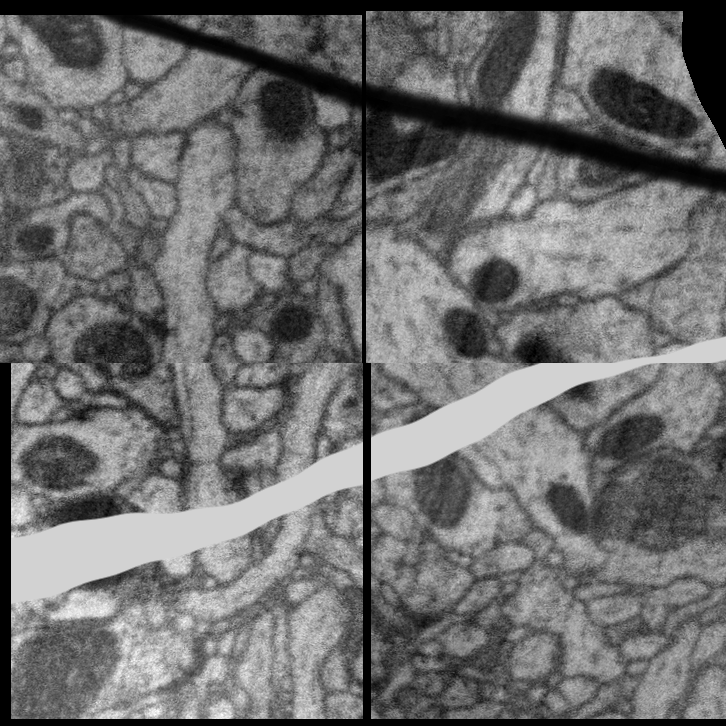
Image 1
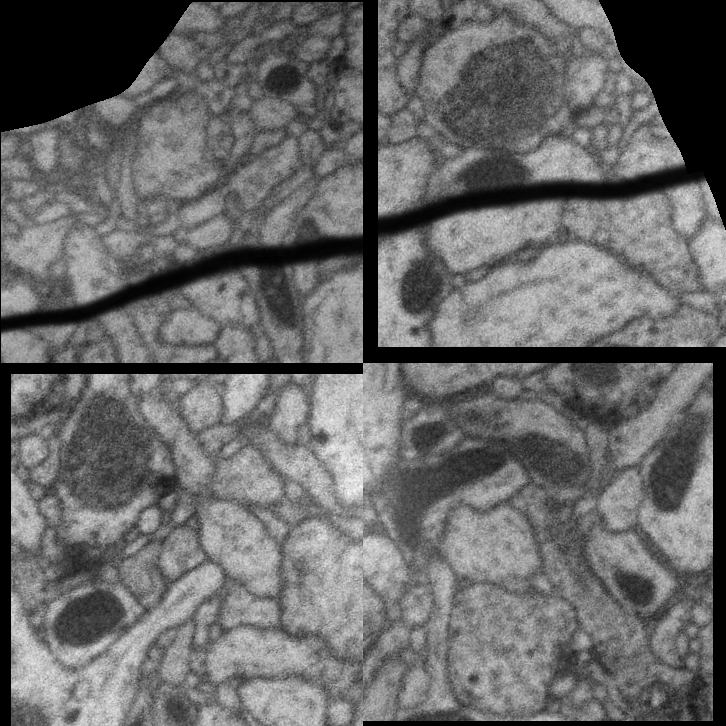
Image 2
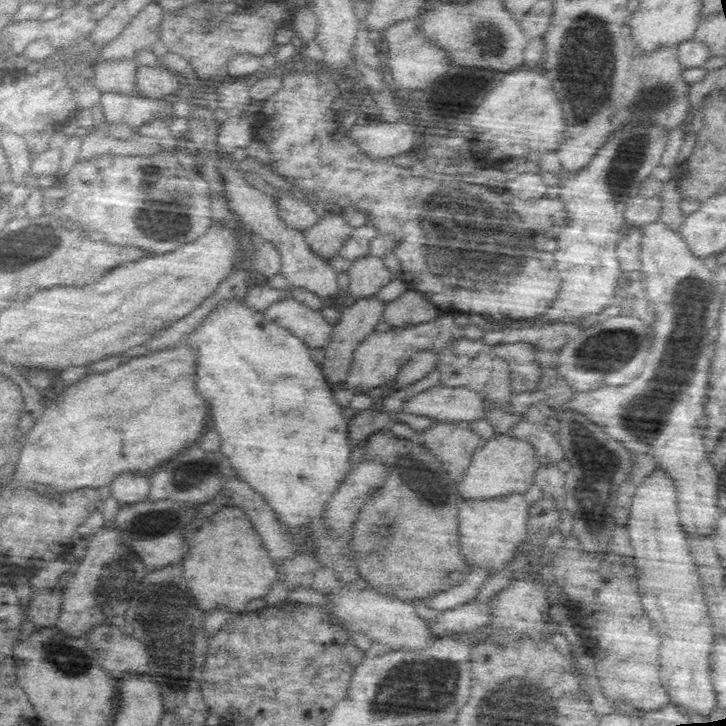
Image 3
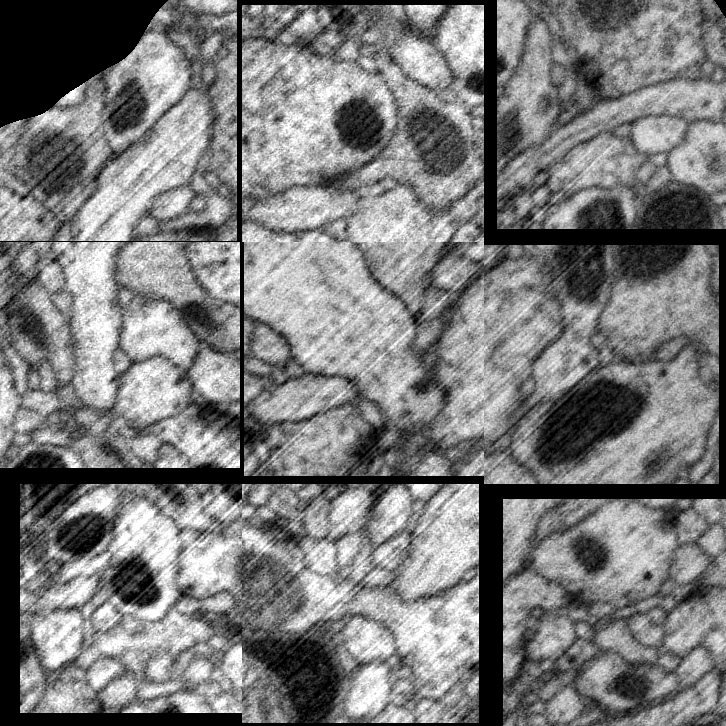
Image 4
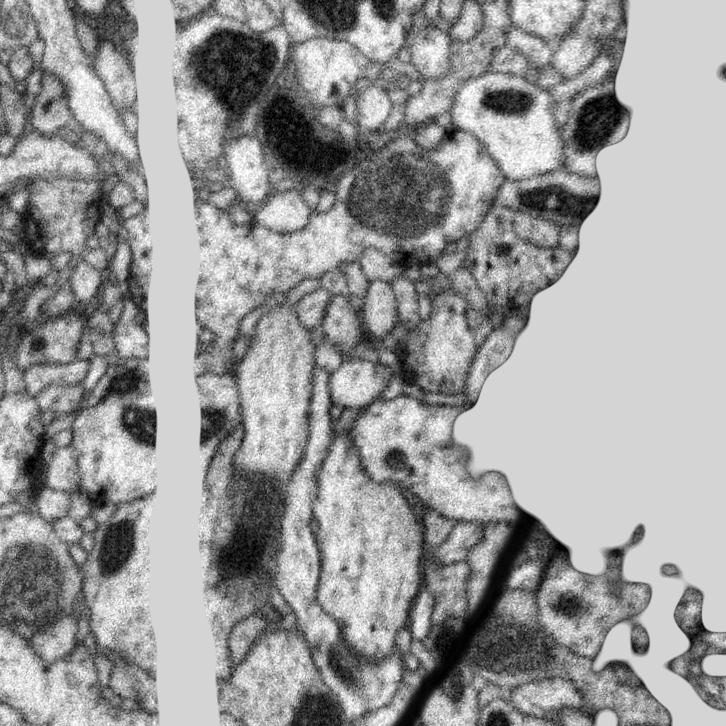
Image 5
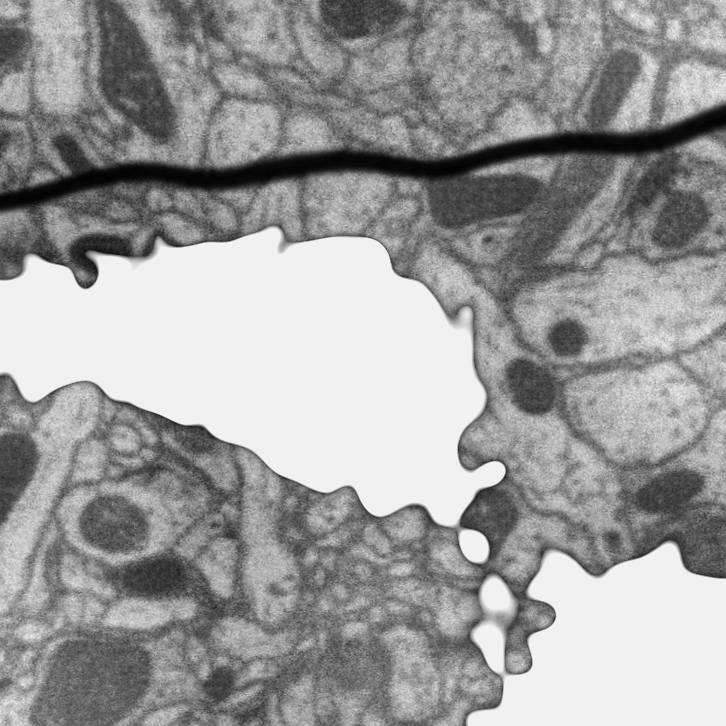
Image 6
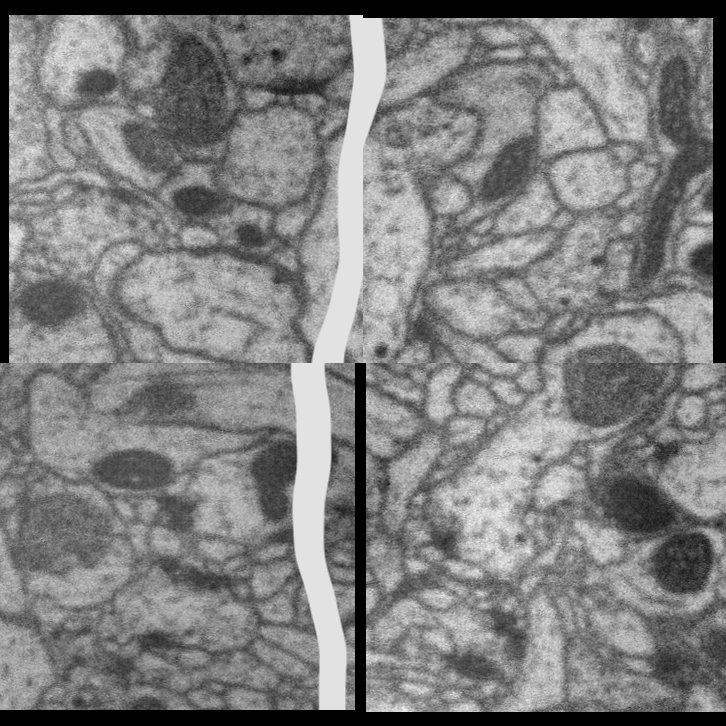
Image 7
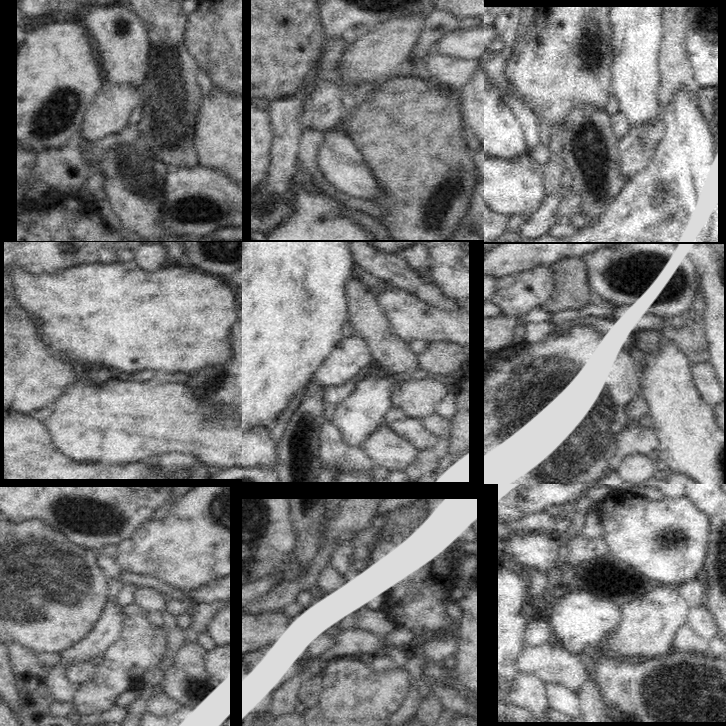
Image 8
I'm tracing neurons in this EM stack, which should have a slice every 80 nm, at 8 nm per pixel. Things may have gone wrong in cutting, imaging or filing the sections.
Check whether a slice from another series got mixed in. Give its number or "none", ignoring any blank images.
none

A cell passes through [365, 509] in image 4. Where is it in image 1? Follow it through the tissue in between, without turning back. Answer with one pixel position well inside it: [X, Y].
[222, 362]

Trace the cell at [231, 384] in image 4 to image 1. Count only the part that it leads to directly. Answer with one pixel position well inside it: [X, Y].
[159, 156]

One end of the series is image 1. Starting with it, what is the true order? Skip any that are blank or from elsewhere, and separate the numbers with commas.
1, 6, 2, 8, 3, 7, 5, 4

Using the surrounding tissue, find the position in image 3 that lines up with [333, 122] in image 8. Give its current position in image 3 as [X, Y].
[335, 568]

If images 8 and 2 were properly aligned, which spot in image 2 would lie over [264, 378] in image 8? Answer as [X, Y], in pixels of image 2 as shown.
[340, 339]

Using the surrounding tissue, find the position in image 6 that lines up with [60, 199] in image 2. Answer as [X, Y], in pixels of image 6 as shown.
[277, 683]

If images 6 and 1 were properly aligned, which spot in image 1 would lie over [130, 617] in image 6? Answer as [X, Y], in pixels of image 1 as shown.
[93, 610]

